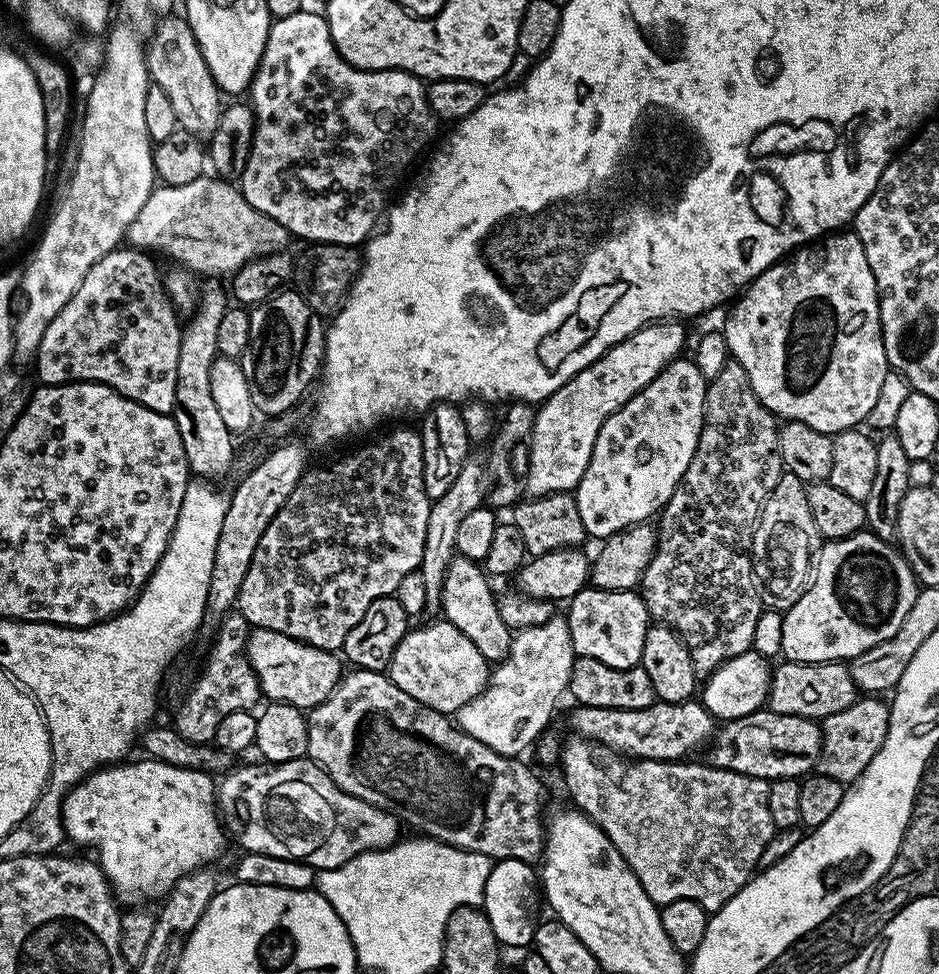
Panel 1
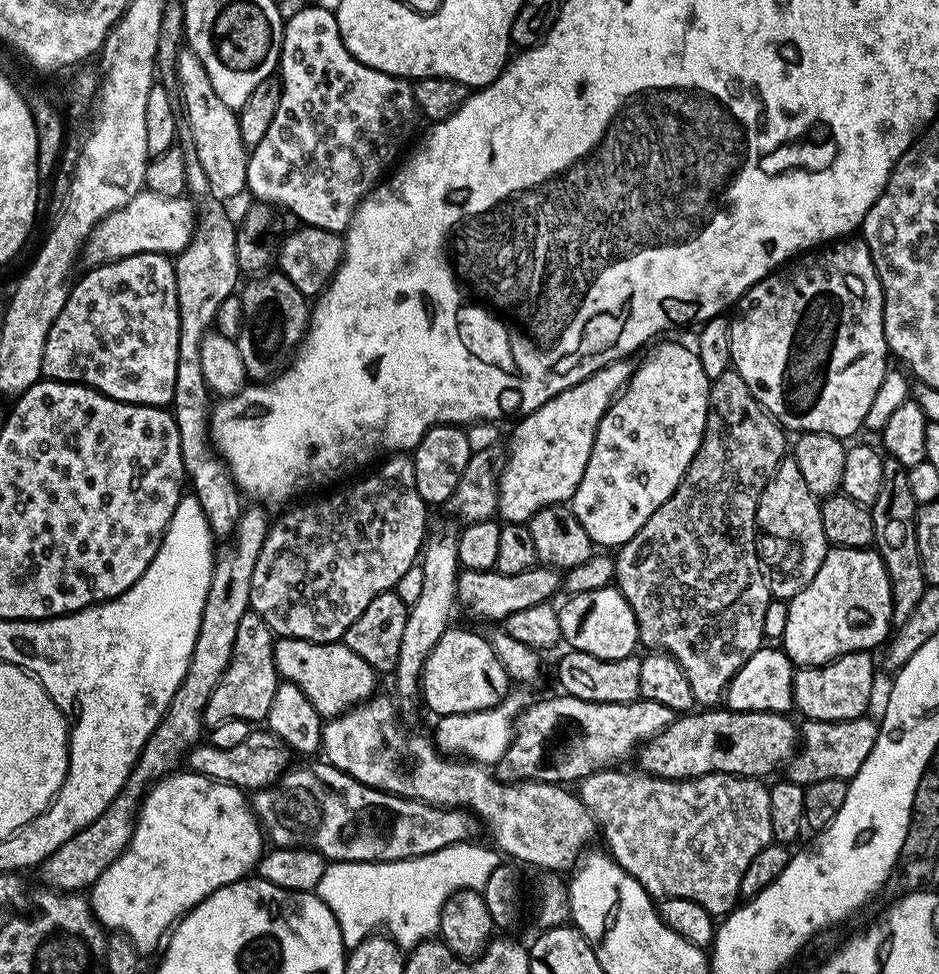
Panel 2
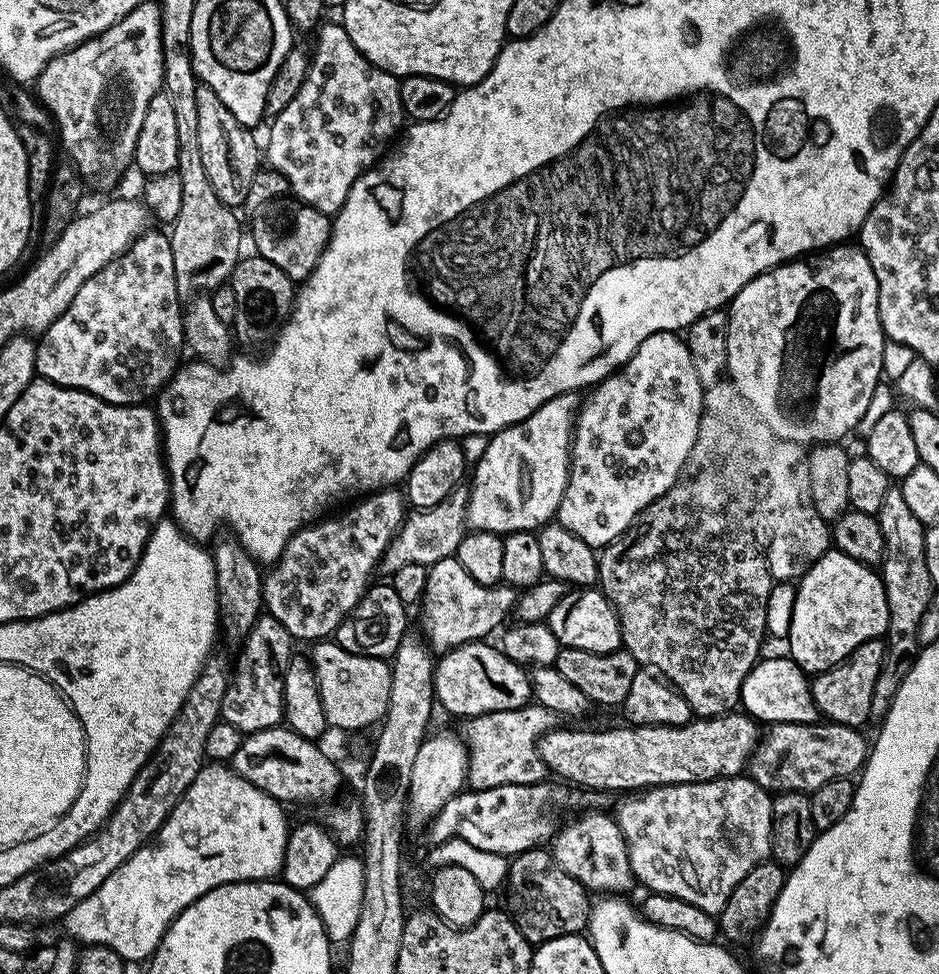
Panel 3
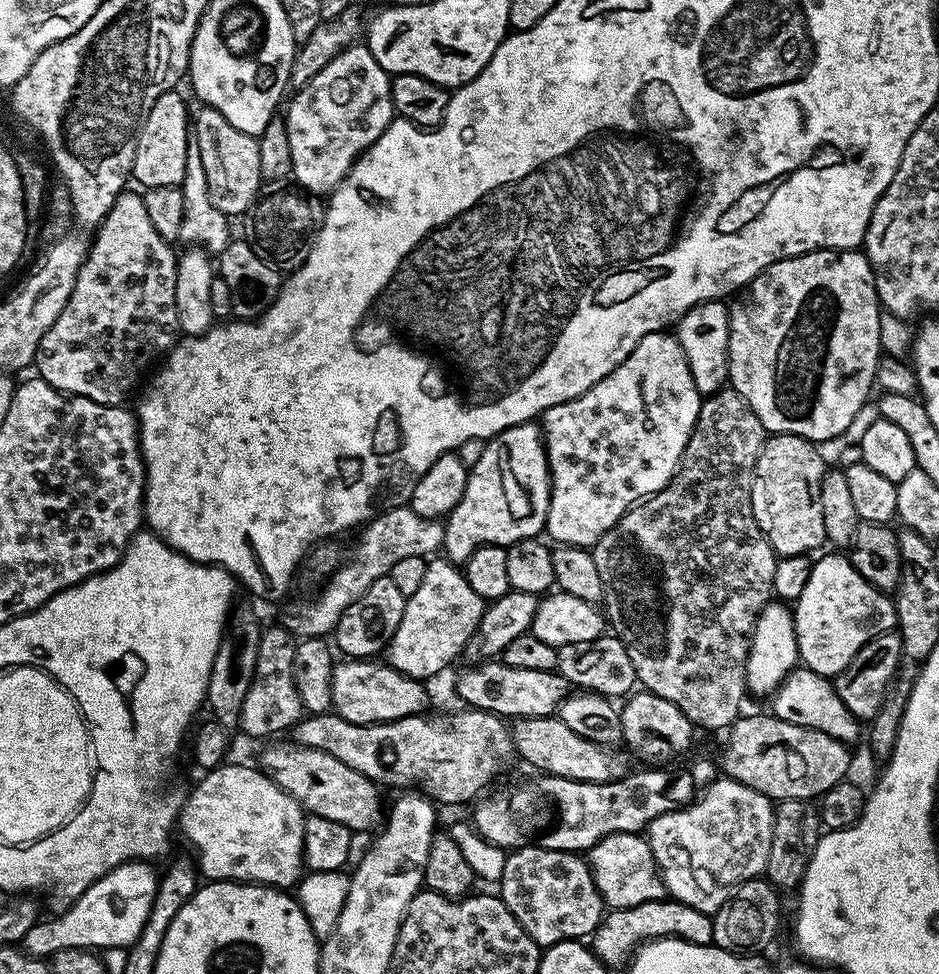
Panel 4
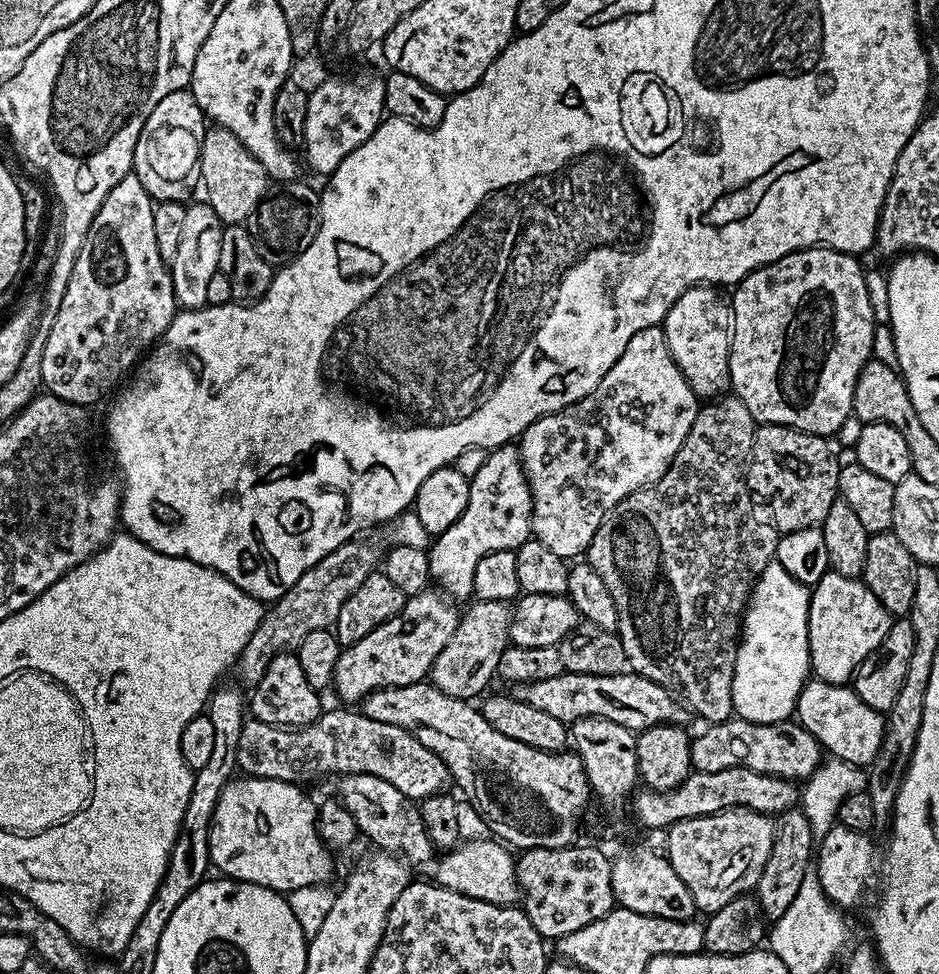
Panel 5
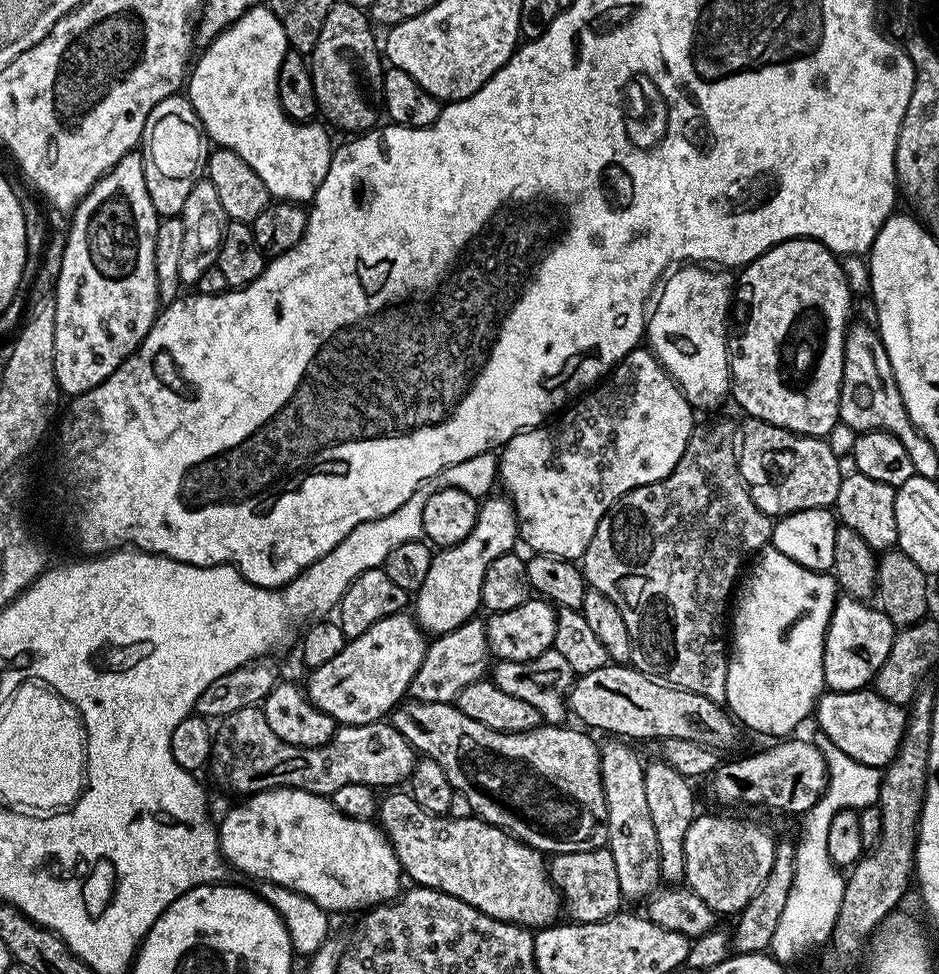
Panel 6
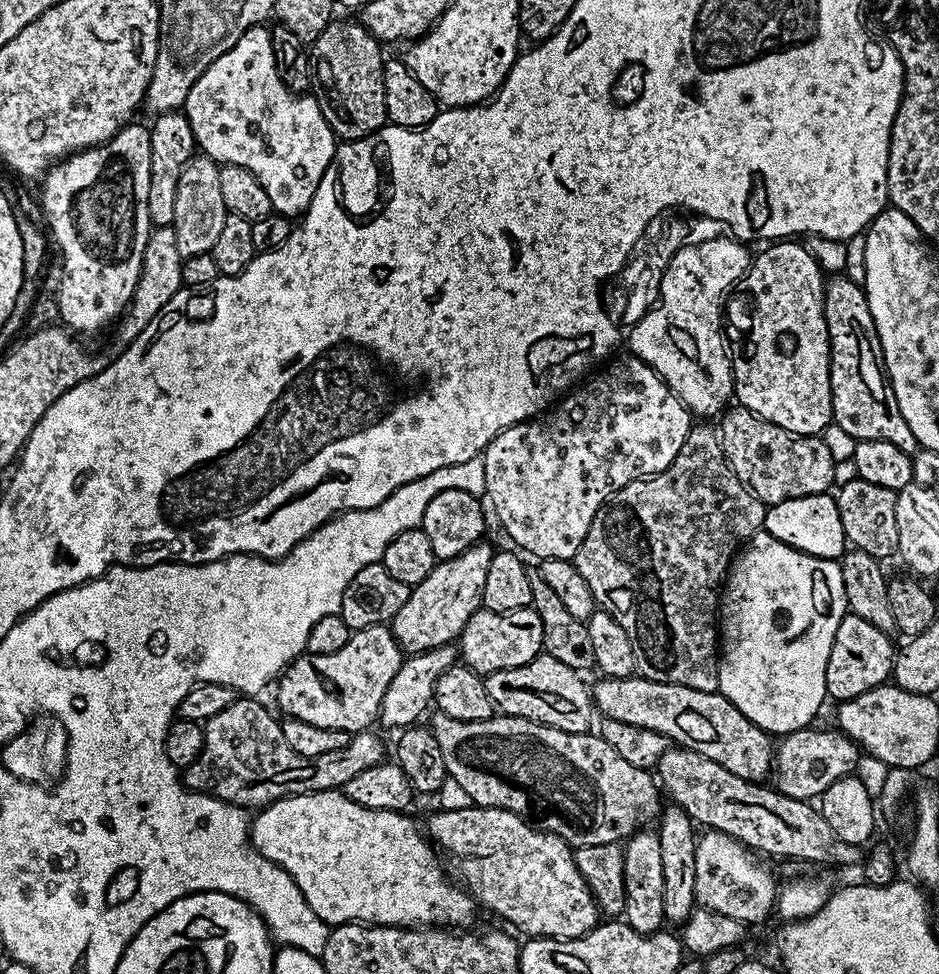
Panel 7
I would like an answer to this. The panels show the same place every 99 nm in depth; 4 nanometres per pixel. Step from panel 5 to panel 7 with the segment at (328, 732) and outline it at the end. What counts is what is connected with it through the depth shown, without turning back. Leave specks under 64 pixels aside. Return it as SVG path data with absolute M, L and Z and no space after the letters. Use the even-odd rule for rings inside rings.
M238 698L226 706L226 710L214 714L214 718L203 721L204 741L202 754L189 768L183 769L182 783L191 792L200 792L204 796L213 796L227 804L237 804L245 810L259 810L287 796L301 796L307 792L330 792L343 789L350 778L356 777L361 770L367 770L375 764L385 763L384 744L375 736L375 731L365 730L355 733L352 741L342 750L330 750L330 754L307 756L298 754L282 738L281 721L275 720L256 698Z

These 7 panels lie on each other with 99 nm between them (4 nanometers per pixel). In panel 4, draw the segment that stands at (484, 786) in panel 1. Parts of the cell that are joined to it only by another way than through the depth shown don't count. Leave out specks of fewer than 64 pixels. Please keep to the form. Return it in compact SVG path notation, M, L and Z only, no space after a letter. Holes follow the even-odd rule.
M619 832L599 840L588 849L586 859L600 896L609 909L633 908L642 902L663 900L666 896L664 880L656 869L656 859L650 850L647 839L639 832Z

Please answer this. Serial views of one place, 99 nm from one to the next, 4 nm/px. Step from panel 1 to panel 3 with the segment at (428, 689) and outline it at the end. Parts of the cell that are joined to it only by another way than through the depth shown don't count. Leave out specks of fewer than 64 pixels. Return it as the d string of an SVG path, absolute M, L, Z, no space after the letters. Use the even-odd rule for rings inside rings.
M492 642L463 644L436 660L436 699L452 716L467 718L498 710L518 710L533 699L532 677L525 665L516 664Z

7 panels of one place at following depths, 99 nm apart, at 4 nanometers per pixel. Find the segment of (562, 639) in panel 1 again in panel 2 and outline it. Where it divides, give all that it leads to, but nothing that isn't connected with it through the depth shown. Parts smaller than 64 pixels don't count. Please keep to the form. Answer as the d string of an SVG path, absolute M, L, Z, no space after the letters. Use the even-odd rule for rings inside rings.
M512 690L501 704L481 712L463 712L439 717L435 722L436 736L434 743L441 753L451 754L456 758L467 758L469 761L485 766L499 765L506 754L514 735L516 721L521 712L528 707L530 697L527 691Z

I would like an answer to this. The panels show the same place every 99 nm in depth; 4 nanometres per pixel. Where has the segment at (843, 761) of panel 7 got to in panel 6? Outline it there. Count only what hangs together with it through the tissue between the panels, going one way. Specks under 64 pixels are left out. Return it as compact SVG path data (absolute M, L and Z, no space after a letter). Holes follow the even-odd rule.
M784 738L765 752L732 760L729 764L721 763L707 781L709 790L728 804L761 804L776 812L797 814L810 811L828 785L828 764L820 750L812 745L811 739L792 739L796 738Z

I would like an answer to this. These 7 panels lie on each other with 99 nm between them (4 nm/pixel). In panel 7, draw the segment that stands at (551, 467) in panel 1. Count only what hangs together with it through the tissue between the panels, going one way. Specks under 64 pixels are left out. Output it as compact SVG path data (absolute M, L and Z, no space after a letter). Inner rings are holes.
M484 547L468 548L454 558L437 562L434 570L430 570L430 574L426 574L426 578L412 588L410 598L406 598L406 606L402 606L402 610L398 610L390 622L392 636L405 653L415 654L441 648L459 637L460 631L477 608L481 607L484 599L486 570L493 553L491 547Z

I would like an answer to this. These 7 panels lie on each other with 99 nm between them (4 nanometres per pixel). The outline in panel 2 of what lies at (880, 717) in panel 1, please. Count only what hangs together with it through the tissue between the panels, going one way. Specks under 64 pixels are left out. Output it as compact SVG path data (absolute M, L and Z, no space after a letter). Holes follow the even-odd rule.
M862 715L842 722L804 720L798 728L796 754L786 765L787 779L803 786L822 782L825 778L851 780L858 770L862 770L862 762L870 758L870 750L874 750L874 742L880 733L877 721L868 719L867 715Z

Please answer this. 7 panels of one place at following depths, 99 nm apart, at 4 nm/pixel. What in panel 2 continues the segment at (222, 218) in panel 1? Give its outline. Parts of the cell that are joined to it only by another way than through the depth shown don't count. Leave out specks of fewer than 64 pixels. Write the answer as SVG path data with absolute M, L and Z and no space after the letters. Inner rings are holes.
M140 191L137 196L130 198L130 202L126 202L126 206L114 210L97 224L82 249L82 260L85 260L85 265L95 266L143 252L179 254L192 241L194 231L194 212L192 216L192 208L186 201L184 198Z

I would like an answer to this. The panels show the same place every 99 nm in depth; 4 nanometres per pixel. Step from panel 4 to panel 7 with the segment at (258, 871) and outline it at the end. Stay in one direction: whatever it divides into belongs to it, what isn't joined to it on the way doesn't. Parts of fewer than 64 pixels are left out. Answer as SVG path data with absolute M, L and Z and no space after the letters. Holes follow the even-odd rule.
M340 790L307 792L267 804L251 821L250 843L267 860L292 875L310 910L329 926L353 922L394 924L402 928L468 926L476 916L477 901L463 887L448 881L449 873L421 825L419 828L404 812L358 806Z

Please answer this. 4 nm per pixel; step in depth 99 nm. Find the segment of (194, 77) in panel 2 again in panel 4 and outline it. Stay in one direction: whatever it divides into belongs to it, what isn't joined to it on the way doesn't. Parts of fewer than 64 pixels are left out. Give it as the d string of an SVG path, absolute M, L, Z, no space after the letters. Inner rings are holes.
M207 106L197 107L194 112L194 142L206 170L206 186L210 186L210 202L229 218L243 217L260 195L262 179L259 172L260 141L242 130L234 130L218 110Z

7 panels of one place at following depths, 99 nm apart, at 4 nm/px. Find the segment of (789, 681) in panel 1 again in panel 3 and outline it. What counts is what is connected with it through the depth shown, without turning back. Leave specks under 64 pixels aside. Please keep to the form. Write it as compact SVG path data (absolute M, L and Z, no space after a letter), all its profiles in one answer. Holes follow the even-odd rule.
M884 640L862 642L842 663L830 670L817 672L811 677L812 697L816 709L825 721L860 728L870 720L870 702L874 702L874 682L878 682L878 670L882 670Z

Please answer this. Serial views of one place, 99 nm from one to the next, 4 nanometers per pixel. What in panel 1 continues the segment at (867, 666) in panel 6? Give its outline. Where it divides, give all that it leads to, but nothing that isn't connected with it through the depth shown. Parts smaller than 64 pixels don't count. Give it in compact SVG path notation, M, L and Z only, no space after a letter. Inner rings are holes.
M871 530L821 543L808 587L798 602L783 613L780 647L783 659L798 664L851 662L858 654L870 650L870 646L878 646L878 642L886 642L886 638L898 634L898 626L902 626L910 606L914 606L917 591L918 581L907 560L889 541L878 538Z

